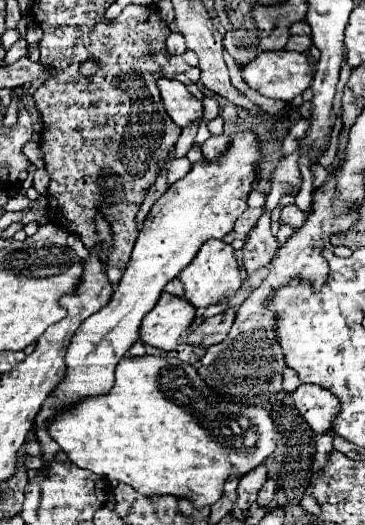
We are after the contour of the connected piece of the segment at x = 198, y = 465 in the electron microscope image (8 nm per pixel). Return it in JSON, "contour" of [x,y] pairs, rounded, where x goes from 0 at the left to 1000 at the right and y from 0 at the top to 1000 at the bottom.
{"contour":[[[340,678],[318,697],[318,728],[296,750],[230,758],[132,804],[137,830],[186,872],[279,910],[356,922],[395,945],[471,941],[521,949],[537,968],[581,964],[630,903],[674,903],[734,880],[756,853],[751,808],[718,770],[658,770],[592,758],[537,701],[477,678]]]}

